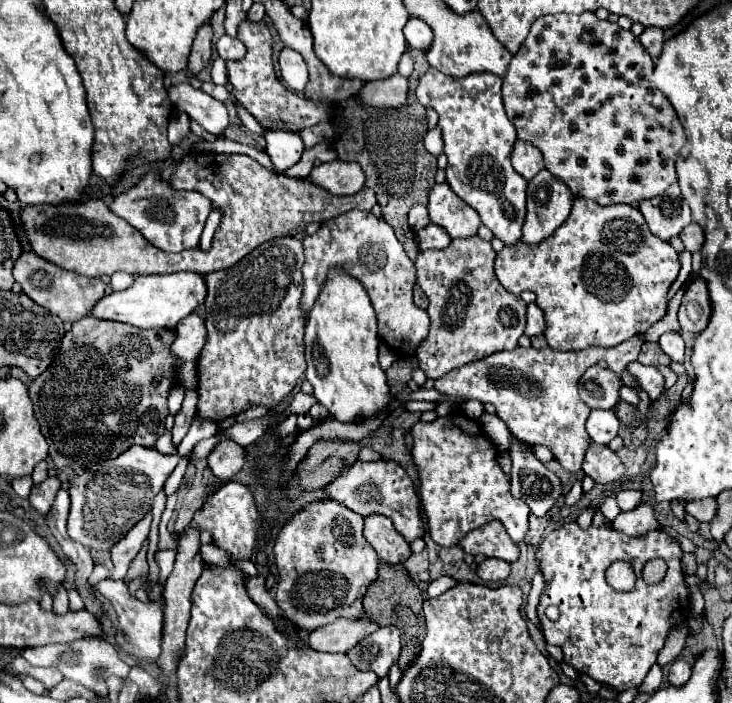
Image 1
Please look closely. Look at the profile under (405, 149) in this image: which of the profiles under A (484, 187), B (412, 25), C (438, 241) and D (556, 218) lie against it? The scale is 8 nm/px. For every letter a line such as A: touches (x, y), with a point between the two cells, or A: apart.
A: touches (416, 89)
B: touches (416, 47)
C: touches (417, 241)
D: apart

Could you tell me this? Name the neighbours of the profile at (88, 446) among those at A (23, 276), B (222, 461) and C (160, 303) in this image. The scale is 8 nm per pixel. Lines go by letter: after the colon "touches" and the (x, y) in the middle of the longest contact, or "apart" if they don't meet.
A: touches (81, 318)
B: apart
C: touches (130, 324)

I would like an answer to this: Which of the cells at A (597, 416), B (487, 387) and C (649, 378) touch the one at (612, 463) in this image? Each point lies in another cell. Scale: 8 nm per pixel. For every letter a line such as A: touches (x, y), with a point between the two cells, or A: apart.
A: touches (600, 444)
B: touches (585, 454)
C: apart

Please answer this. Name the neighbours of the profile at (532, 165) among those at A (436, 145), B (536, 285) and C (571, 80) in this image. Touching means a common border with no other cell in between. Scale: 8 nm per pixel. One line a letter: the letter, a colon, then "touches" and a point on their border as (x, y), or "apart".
A: apart
B: apart
C: touches (536, 148)

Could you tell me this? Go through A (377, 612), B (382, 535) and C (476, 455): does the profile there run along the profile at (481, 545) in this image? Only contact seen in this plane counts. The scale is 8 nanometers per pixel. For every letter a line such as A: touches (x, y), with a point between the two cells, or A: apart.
A: apart
B: apart
C: touches (486, 525)

